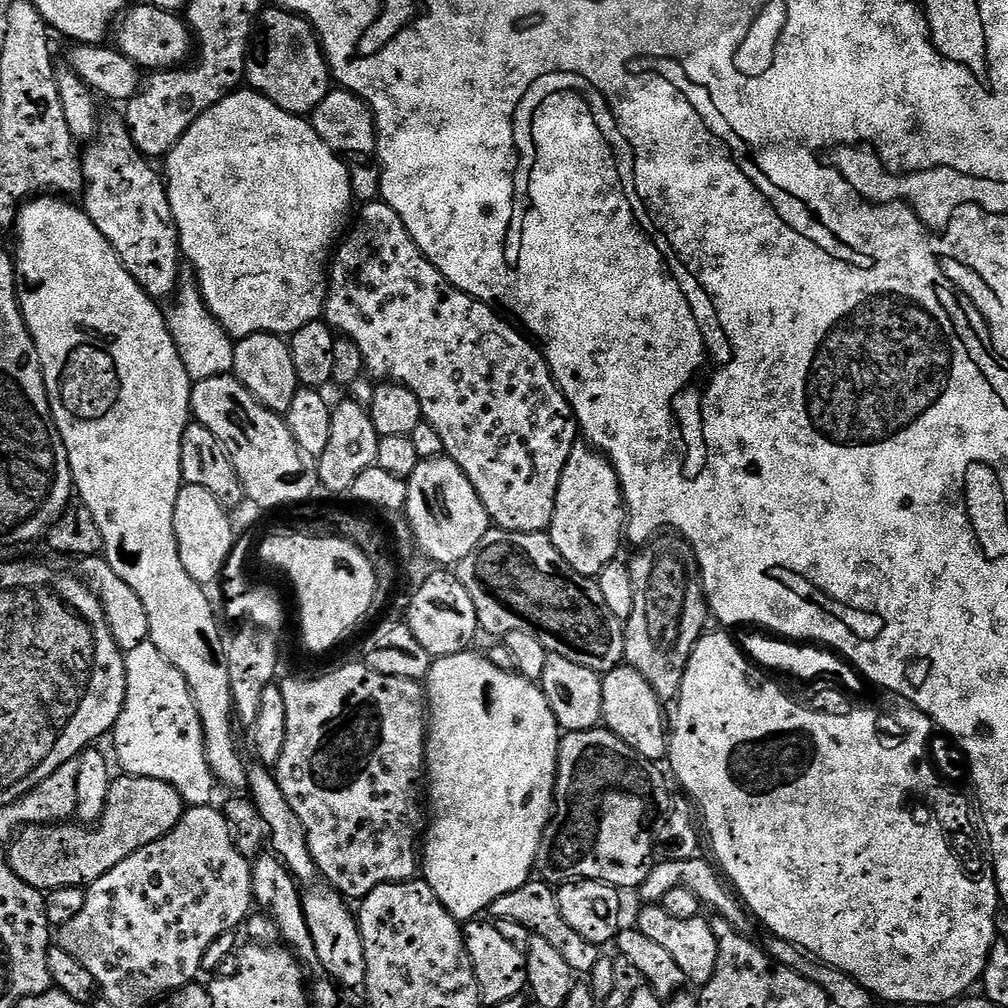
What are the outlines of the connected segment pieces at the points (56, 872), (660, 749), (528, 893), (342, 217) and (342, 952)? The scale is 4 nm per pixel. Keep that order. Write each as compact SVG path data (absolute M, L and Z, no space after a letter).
M120 774L113 779L110 786L110 798L106 800L106 810L97 824L85 826L79 822L57 822L55 824L30 824L13 835L7 845L8 865L30 886L42 893L62 890L63 888L84 888L93 884L102 874L114 870L118 862L126 862L130 854L142 850L142 846L150 846L150 842L158 842L184 817L186 803L172 785L157 778L130 776Z
M621 666L603 673L602 676L602 721L603 727L626 742L639 756L649 762L663 761L668 755L670 728L664 725L665 705L654 694L650 682L638 674L638 670Z
M539 878L529 879L527 884L510 894L502 894L502 898L493 902L490 912L496 920L519 922L521 926L526 926L526 930L532 935L546 938L546 942L550 942L550 946L554 946L562 954L562 958L577 974L591 974L596 963L602 958L601 949L586 942L586 938L574 931L566 918L562 918L562 910L558 910L556 888Z
M237 90L231 92L222 102L218 102L210 110L206 110L186 130L186 134L176 143L175 148L168 153L166 163L166 187L172 213L176 219L176 229L180 231L180 250L185 261L192 263L196 271L194 277L200 295L208 311L212 313L229 336L236 340L246 338L250 334L265 332L285 338L291 337L293 332L302 330L310 322L321 319L324 315L324 299L328 297L328 282L330 279L330 257L345 231L353 211L354 197L352 183L348 173L348 165L340 159L337 152L312 129L311 123L304 116L295 116L270 102L261 92L255 90Z
M324 882L313 883L303 893L302 899L306 926L310 926L310 938L314 938L314 959L324 967L323 975L335 981L341 989L363 989L366 982L366 954L362 946L360 922L353 909L352 912L348 909L349 901Z

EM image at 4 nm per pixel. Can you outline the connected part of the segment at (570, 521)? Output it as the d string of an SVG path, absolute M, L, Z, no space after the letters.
M577 442L570 450L570 458L566 458L566 466L562 470L562 478L558 482L558 494L556 495L556 501L554 502L554 518L552 519L552 524L548 527L546 534L554 542L558 554L562 554L562 558L566 558L566 562L571 568L578 570L578 574L595 578L599 576L601 570L603 570L610 561L617 559L617 557L621 555L620 540L622 544L622 537L625 535L625 532L626 509L624 507L624 491L620 488L620 479L614 470L614 466L609 462L607 456L605 456L603 452L597 452L595 448L589 446L587 443Z

